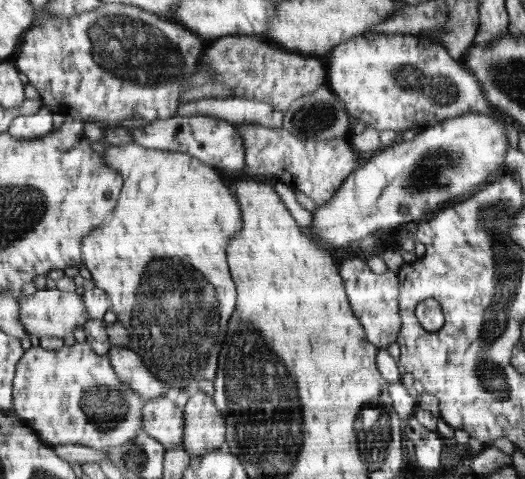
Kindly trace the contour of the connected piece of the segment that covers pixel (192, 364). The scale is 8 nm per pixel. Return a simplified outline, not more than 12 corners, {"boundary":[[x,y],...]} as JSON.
{"boundary":[[187,153],[124,174],[83,265],[160,382],[214,380],[242,207]]}

